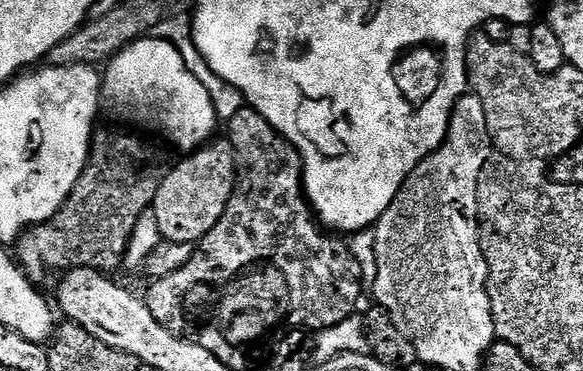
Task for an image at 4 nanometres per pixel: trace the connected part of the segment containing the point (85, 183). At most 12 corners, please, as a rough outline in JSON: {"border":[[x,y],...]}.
{"border":[[99,127],[72,194],[22,233],[34,282],[123,267],[163,175],[140,137]]}

